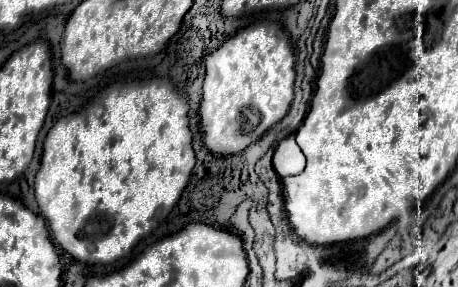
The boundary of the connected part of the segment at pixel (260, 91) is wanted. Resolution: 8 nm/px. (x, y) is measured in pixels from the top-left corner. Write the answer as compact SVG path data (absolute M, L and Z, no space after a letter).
M261 22L227 38L209 58L201 94L201 128L209 152L233 156L257 142L289 110L293 100L295 56L279 24Z

